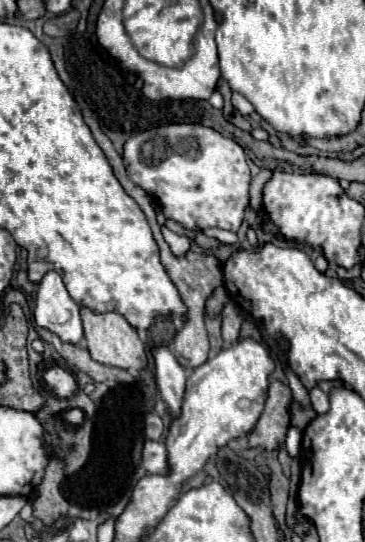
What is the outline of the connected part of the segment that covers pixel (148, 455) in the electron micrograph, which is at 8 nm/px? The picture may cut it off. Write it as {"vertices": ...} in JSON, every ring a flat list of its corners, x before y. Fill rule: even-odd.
{"vertices":[[144,441,144,451,142,451,142,467,148,473,166,473,168,463,166,463,166,447,160,441]]}

